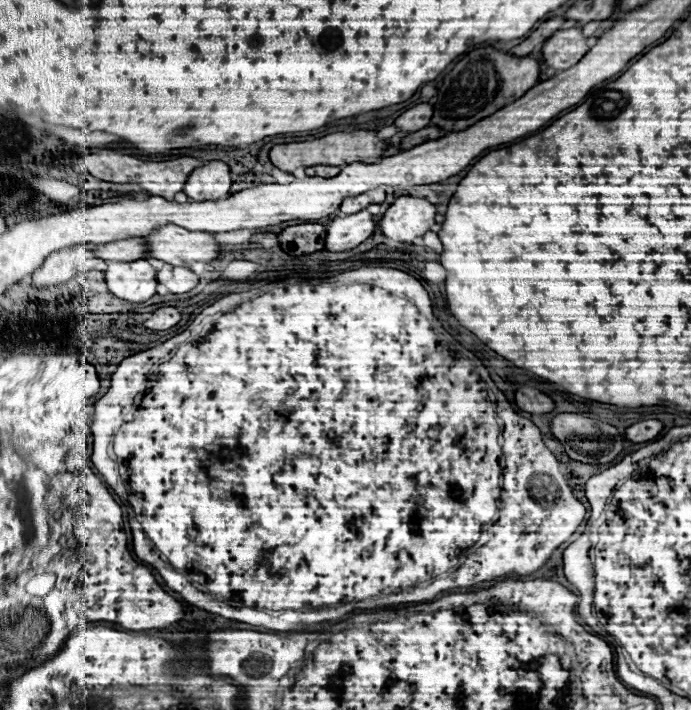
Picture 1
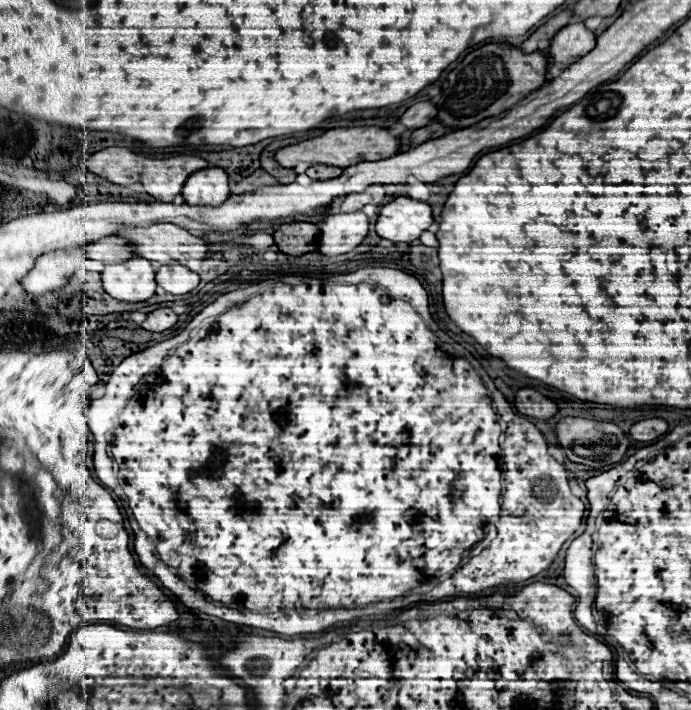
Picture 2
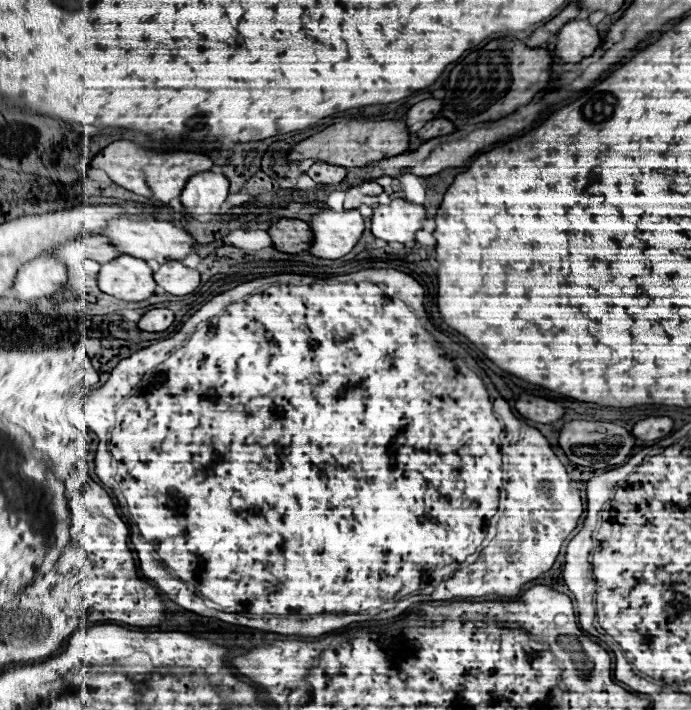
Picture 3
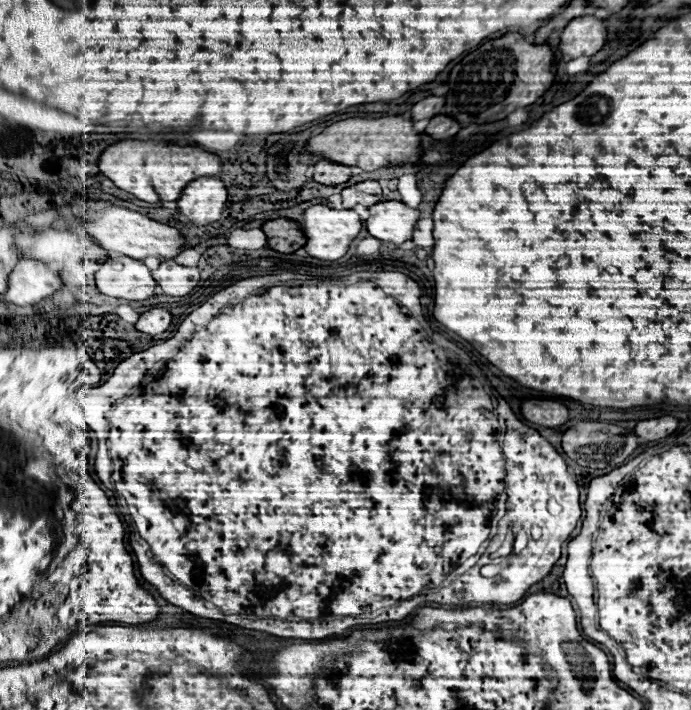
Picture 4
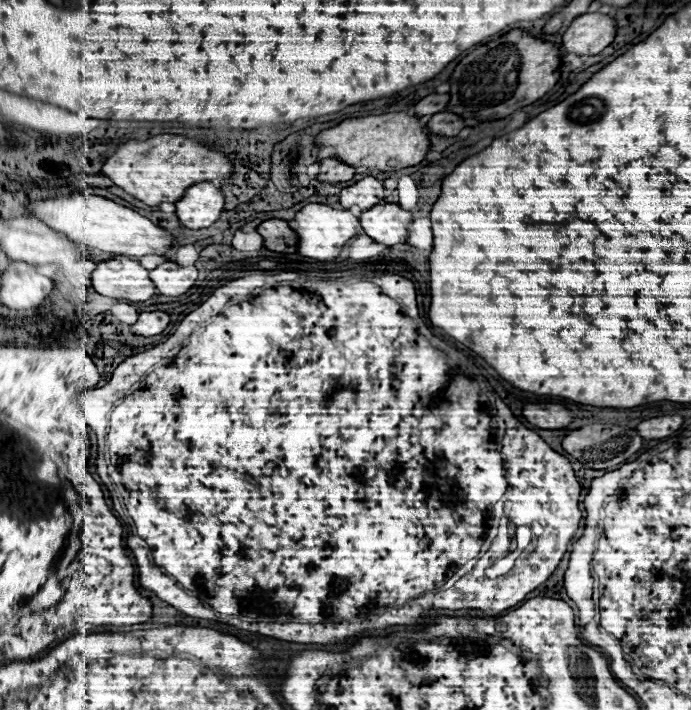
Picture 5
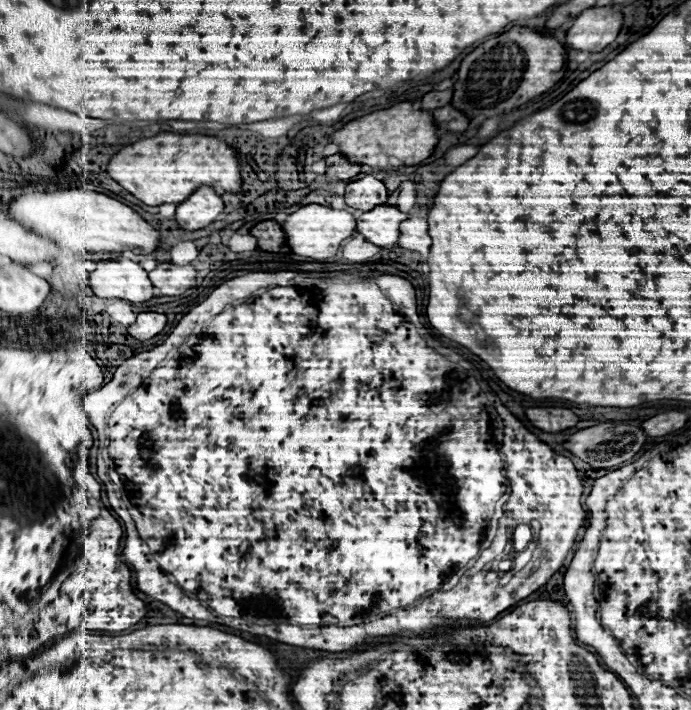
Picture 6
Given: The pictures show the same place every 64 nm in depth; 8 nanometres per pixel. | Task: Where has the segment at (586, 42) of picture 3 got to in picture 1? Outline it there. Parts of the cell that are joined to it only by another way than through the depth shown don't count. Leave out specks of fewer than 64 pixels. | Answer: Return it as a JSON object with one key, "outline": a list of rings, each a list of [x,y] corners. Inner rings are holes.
{"outline":[[[570,28],[570,30],[558,30],[544,42],[542,46],[542,56],[544,64],[554,70],[568,70],[580,58],[588,52],[586,38],[582,36],[582,28]]]}

